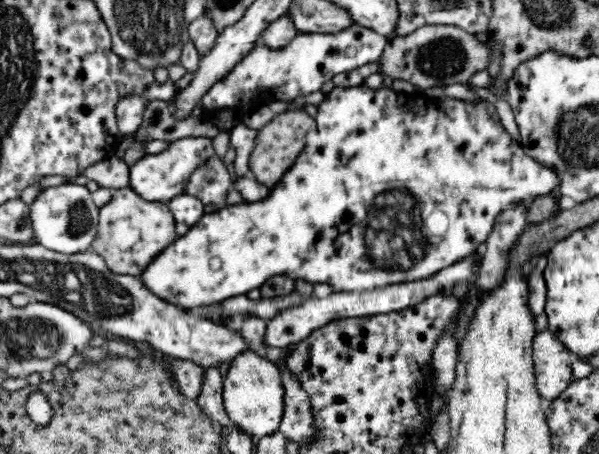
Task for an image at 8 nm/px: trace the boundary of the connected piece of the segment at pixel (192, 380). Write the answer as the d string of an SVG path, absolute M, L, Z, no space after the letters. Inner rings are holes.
M172 358L169 362L171 374L177 381L177 390L179 390L187 399L196 400L197 395L201 393L203 387L203 377L205 372L203 368L189 360Z

